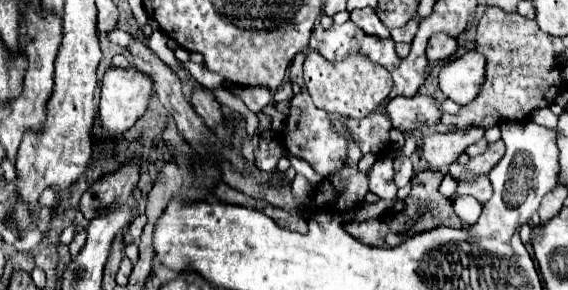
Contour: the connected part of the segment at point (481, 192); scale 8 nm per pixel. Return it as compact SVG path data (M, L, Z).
M476 176L472 182L460 182L454 196L450 200L456 200L458 196L474 196L480 204L484 204L492 194L492 186L490 186L490 180L488 176Z

